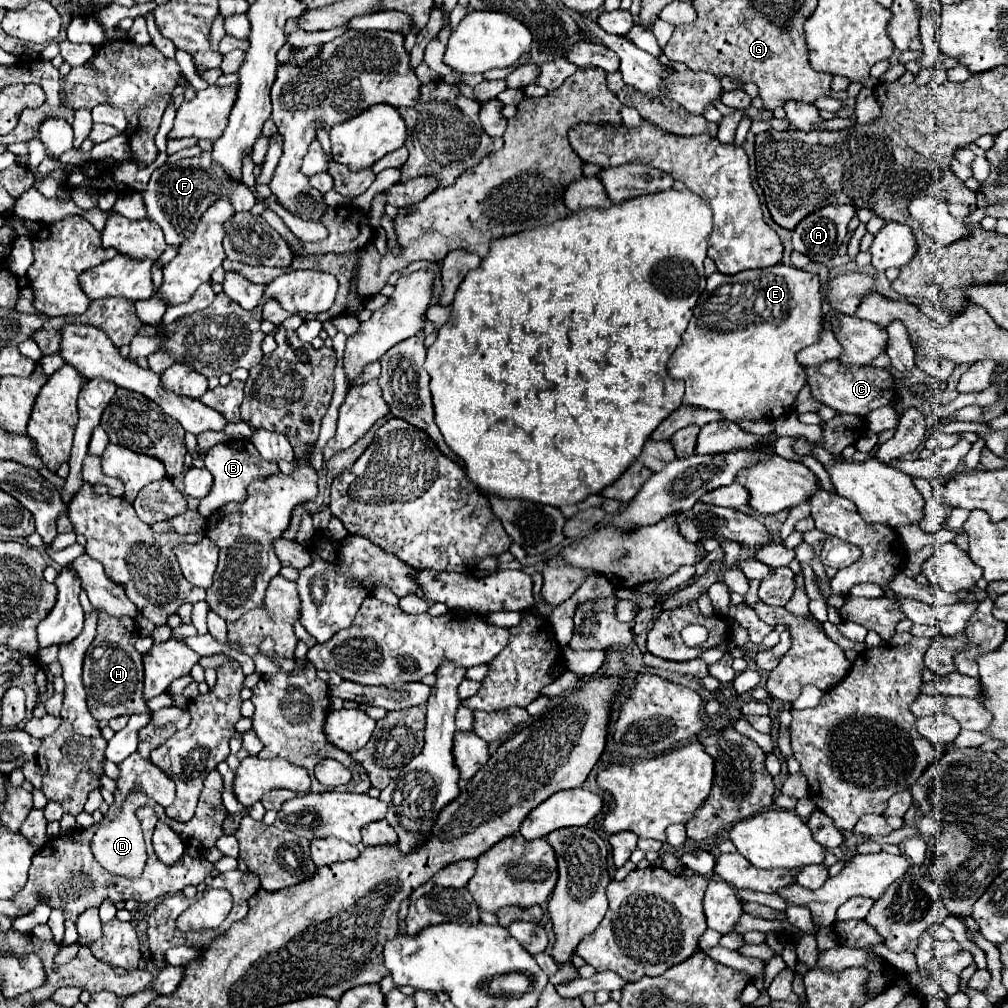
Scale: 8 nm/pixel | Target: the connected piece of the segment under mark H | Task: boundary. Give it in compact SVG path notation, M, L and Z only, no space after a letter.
M99 613L97 635L85 653L83 665L83 685L87 689L89 713L97 721L147 711L147 705L141 701L143 659L135 649L137 637L139 637L137 625L135 621L129 621L129 617L115 619L109 617L107 613Z

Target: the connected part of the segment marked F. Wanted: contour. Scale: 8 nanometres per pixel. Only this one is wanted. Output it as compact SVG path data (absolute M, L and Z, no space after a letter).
M203 151L201 157L181 159L173 167L171 163L163 163L161 167L157 167L147 183L147 189L141 191L141 197L147 209L147 217L163 229L165 241L169 245L181 245L195 233L201 213L205 213L205 209L213 201L217 201L221 193L229 193L237 211L251 211L251 205L255 205L255 197L247 185L241 183L235 185L235 189L225 189L225 173L221 173L221 169L213 165L211 153Z

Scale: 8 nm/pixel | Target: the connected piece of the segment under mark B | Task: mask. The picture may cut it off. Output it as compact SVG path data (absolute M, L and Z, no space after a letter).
M235 439L229 443L219 443L215 447L211 447L205 455L205 467L211 471L213 475L213 487L209 491L207 497L201 499L199 503L199 513L209 517L213 511L225 507L227 503L243 503L247 501L247 487L251 485L251 481L255 479L267 479L271 475L279 475L279 467L273 463L265 463L261 461L261 455L257 453L257 449L253 449L251 441L245 439Z

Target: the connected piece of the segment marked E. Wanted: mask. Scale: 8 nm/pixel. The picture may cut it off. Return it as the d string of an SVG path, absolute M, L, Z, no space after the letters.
M779 263L775 267L769 269L753 269L753 271L743 271L737 275L723 275L719 271L715 271L709 279L707 279L707 287L703 291L703 295L699 297L697 309L693 319L689 321L687 331L683 333L683 343L675 349L671 361L669 361L669 375L675 379L683 379L685 381L685 397L683 403L685 405L693 405L693 407L707 407L707 409L717 409L723 413L723 419L727 421L739 421L739 419L777 419L781 415L785 415L787 411L793 409L793 403L797 399L797 393L807 385L807 373L805 367L797 361L797 353L817 341L821 341L821 333L825 331L823 327L823 299L825 293L821 289L819 283L819 275L805 271L805 269L795 269L791 265Z

